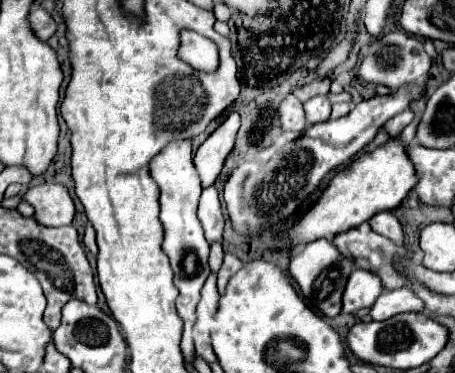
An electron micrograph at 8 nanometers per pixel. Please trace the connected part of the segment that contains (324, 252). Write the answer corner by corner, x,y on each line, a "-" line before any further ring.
318,239
312,241
308,245
304,245
292,259
288,265
288,275
298,283
300,291
304,293
306,299
314,301
314,305
322,311
324,317
336,317
340,313
340,299
342,299
342,291
346,285
346,279
350,275
350,271
354,269
354,263
350,259
344,259
338,249
326,241
326,239

